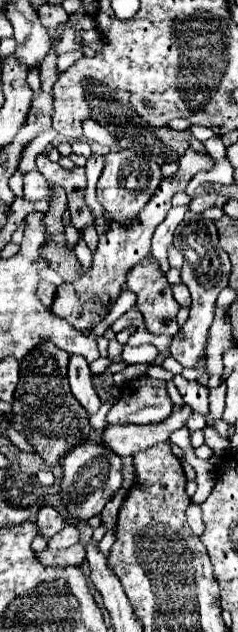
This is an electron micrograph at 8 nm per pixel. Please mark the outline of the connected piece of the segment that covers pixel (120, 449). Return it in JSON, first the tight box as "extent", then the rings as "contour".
{"extent":[102,404,194,456],"contour":[[[184,404],[174,406],[174,414],[170,414],[166,422],[156,422],[154,426],[106,426],[102,432],[102,442],[118,456],[134,456],[140,450],[166,442],[170,434],[182,428],[192,414],[194,410]]]}

